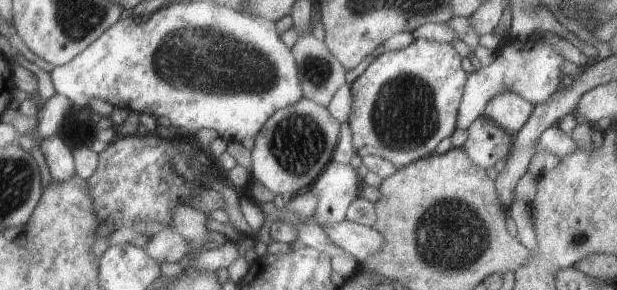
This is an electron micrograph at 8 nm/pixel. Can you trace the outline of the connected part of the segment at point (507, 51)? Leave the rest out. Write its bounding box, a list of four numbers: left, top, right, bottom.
[456,36,565,130]

